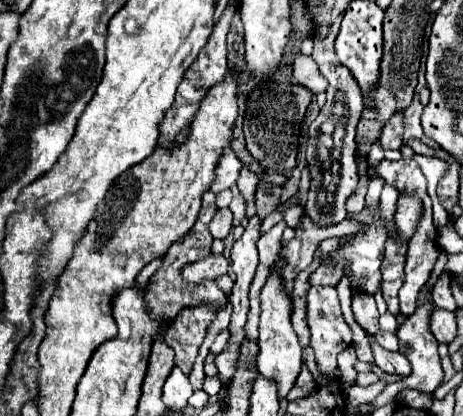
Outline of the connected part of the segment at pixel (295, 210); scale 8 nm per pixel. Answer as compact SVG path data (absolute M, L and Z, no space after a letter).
M289 206L289 208L283 210L283 212L285 212L285 222L287 222L289 226L297 226L297 222L301 222L301 214L305 214L301 206Z

